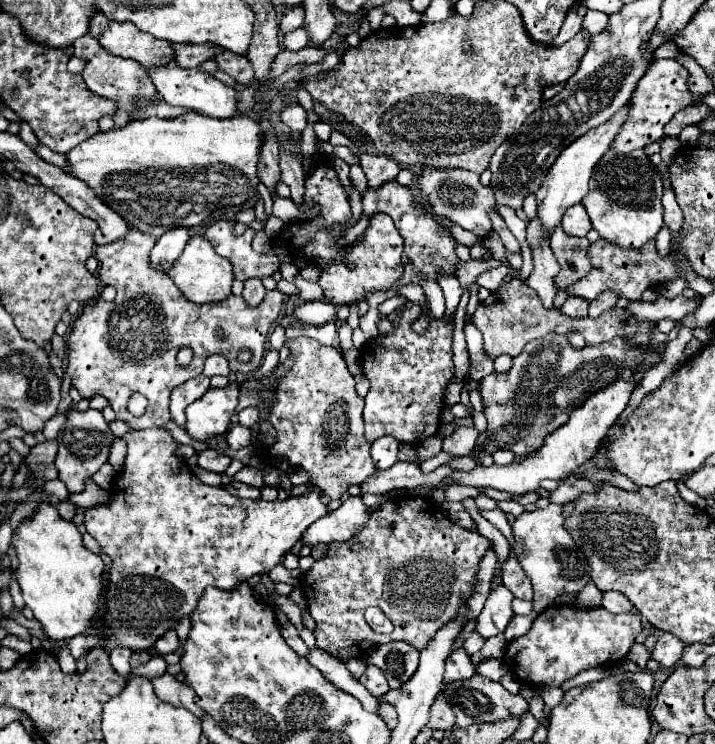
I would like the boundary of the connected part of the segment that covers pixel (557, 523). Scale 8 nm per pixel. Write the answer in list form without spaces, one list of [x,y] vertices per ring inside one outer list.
[[[549,504],[547,508],[537,508],[533,512],[523,512],[517,516],[513,522],[513,534],[515,534],[515,552],[519,556],[519,564],[525,570],[527,578],[533,584],[535,590],[535,612],[531,616],[514,616],[504,631],[504,636],[508,642],[526,634],[533,618],[543,612],[547,606],[553,604],[553,600],[563,594],[579,594],[585,584],[591,580],[591,566],[587,564],[587,558],[571,538],[571,534],[563,526],[563,510],[567,504]]]

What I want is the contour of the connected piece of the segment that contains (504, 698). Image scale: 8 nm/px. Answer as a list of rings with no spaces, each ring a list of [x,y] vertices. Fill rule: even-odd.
[[[475,674],[469,680],[459,680],[459,682],[451,682],[451,684],[447,682],[443,686],[443,696],[445,696],[447,704],[453,708],[455,724],[461,726],[461,728],[467,728],[471,724],[499,720],[499,718],[511,716],[511,714],[521,716],[529,708],[521,694],[511,694],[499,682],[493,682],[489,678],[483,678],[481,674]]]

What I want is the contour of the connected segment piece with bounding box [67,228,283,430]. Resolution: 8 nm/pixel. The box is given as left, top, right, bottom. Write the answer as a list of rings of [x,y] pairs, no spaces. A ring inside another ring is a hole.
[[[131,228],[125,238],[95,248],[99,278],[105,286],[113,286],[117,296],[113,302],[99,300],[85,306],[73,322],[73,332],[67,342],[67,372],[71,384],[83,398],[91,398],[93,394],[105,396],[117,418],[129,422],[135,430],[165,426],[171,420],[171,390],[199,376],[205,358],[211,354],[225,356],[233,372],[255,372],[261,366],[269,330],[273,328],[283,302],[283,294],[271,290],[257,308],[247,306],[241,296],[233,294],[219,304],[193,304],[181,296],[167,274],[159,272],[159,268],[151,268],[149,252],[153,246],[153,236]],[[181,346],[189,346],[195,354],[189,366],[179,366],[175,362]],[[245,348],[251,352],[249,362],[239,360],[239,352]],[[135,392],[143,394],[149,402],[145,414],[139,418],[127,410],[127,402]]]

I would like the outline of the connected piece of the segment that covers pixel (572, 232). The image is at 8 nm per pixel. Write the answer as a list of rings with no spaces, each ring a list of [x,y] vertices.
[[[581,204],[571,206],[571,208],[563,214],[561,228],[563,228],[563,232],[569,234],[569,236],[579,236],[579,238],[583,238],[583,236],[591,230],[591,222],[589,222],[589,216],[587,216],[585,208],[583,208]]]

